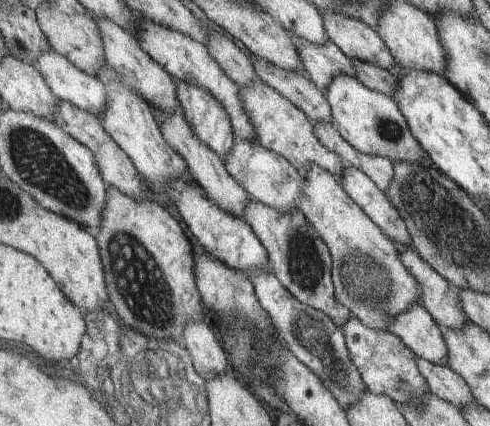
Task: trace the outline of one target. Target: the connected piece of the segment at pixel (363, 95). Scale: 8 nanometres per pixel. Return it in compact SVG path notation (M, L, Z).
M349 74L336 75L325 94L332 107L334 126L360 152L388 157L393 163L418 163L426 156L398 103L390 95L369 89L359 78Z

